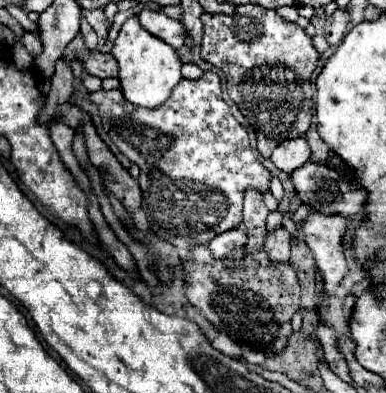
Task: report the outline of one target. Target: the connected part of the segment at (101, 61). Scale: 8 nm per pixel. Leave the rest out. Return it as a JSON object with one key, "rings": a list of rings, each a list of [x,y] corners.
{"rings":[[[77,51],[75,59],[83,63],[83,69],[89,75],[95,75],[99,79],[117,77],[117,63],[111,55],[103,55],[99,51]]]}

